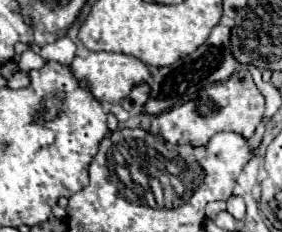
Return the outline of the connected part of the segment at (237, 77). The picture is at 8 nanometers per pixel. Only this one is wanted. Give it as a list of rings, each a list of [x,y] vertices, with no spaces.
[[[237,69],[227,81],[213,83],[211,87],[203,89],[197,99],[187,101],[175,109],[159,113],[151,121],[151,133],[161,135],[171,145],[193,145],[203,147],[209,143],[209,139],[223,131],[235,131],[249,139],[257,125],[261,123],[265,111],[265,97],[251,81],[251,73],[247,69]]]

